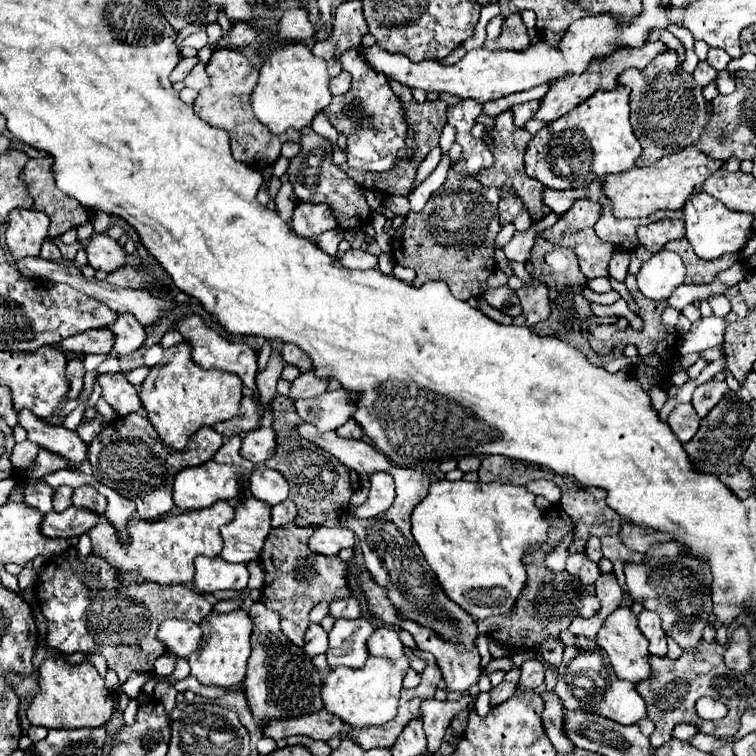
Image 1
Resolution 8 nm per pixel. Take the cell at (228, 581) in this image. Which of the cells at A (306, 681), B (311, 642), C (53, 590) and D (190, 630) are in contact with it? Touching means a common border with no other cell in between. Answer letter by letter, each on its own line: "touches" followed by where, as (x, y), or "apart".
A: apart
B: apart
C: touches (196, 590)
D: apart

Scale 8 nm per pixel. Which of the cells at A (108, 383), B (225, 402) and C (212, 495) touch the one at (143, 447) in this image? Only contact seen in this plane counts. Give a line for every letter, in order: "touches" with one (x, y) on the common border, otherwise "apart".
A: touches (126, 416)
B: touches (166, 444)
C: touches (178, 472)

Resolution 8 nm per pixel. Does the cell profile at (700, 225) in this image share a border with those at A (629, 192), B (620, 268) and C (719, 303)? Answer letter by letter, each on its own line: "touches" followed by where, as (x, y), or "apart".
A: touches (690, 196)
B: apart
C: apart

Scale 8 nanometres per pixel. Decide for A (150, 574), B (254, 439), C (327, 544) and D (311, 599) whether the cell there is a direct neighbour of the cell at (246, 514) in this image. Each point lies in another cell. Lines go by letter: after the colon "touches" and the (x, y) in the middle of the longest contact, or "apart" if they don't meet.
A: touches (223, 525)
B: apart
C: apart
D: touches (264, 543)

